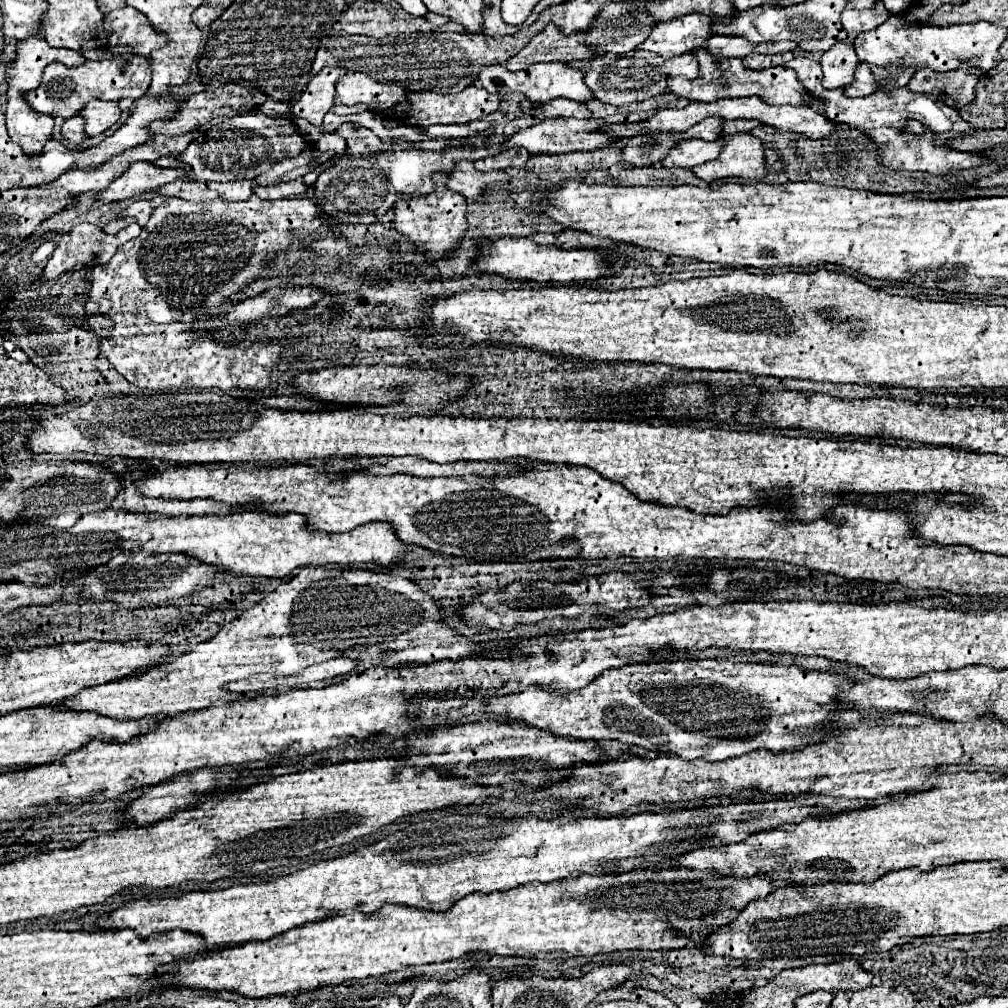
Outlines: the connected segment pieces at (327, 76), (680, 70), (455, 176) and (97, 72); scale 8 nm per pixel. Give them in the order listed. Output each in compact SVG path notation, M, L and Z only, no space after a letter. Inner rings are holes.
M325 67L313 79L309 81L307 89L303 91L303 97L297 103L291 103L291 111L297 117L307 119L311 125L321 125L323 115L335 105L335 85L339 77L347 73L345 67Z
M633 51L629 57L619 57L619 55L603 55L601 59L589 59L589 61L577 61L571 63L571 67L585 71L585 83L593 91L593 95L611 105L627 105L633 101L645 101L657 95L667 93L667 79L683 75L687 79L697 79L699 75L699 63L693 53L685 53L673 59L661 59L659 55L653 53L641 53Z
M461 160L453 171L447 173L447 187L451 191L457 191L461 195L465 195L467 199L479 199L481 197L481 191L493 183L499 183L499 181L507 181L507 173L505 171L489 171L489 173L483 173L483 171L477 171L473 167L473 162L467 160Z
M133 55L131 59L115 57L109 61L87 61L85 65L71 69L53 63L45 69L39 89L27 93L27 101L39 113L69 119L77 115L91 99L103 99L103 101L119 101L125 97L139 99L147 93L147 87L149 87L149 57L143 55Z

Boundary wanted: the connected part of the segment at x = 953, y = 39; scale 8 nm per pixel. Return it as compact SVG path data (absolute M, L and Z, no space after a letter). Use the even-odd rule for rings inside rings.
M891 15L889 21L879 25L877 29L862 32L857 35L854 46L860 62L871 65L911 65L911 67L927 67L939 73L953 71L961 63L971 61L975 69L989 71L1001 63L999 47L1005 41L1007 31L1005 27L977 21L977 23L961 23L961 25L947 25L947 27L933 27L933 25L909 25L899 15Z

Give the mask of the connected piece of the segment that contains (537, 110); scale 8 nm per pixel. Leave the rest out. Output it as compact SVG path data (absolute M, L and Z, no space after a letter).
M555 99L549 103L543 103L539 107L533 107L533 117L591 117L591 111L585 103L569 101L569 99Z

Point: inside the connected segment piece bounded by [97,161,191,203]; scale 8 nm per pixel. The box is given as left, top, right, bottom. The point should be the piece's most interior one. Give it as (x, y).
(142, 177)

